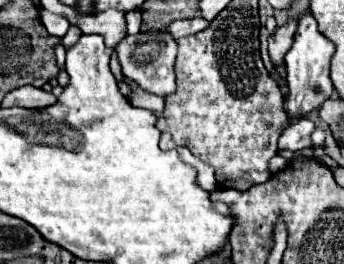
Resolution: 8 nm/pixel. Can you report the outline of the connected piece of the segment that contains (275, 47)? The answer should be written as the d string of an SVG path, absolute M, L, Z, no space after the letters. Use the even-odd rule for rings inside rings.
M288 20L284 26L276 28L276 32L270 36L270 60L274 66L284 64L284 56L292 46L296 26L298 26L296 20Z

